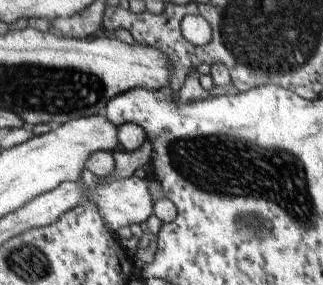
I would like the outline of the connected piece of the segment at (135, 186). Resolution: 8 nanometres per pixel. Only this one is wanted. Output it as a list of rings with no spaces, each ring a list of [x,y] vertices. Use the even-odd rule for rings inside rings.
[[[87,167],[83,171],[82,183],[85,186],[86,199],[94,202],[98,206],[98,211],[110,229],[118,232],[122,227],[129,225],[138,225],[150,219],[152,213],[152,195],[148,191],[148,183],[146,178],[139,178],[130,176],[129,178],[120,178],[108,180],[107,182],[100,182],[100,178],[93,174]]]

